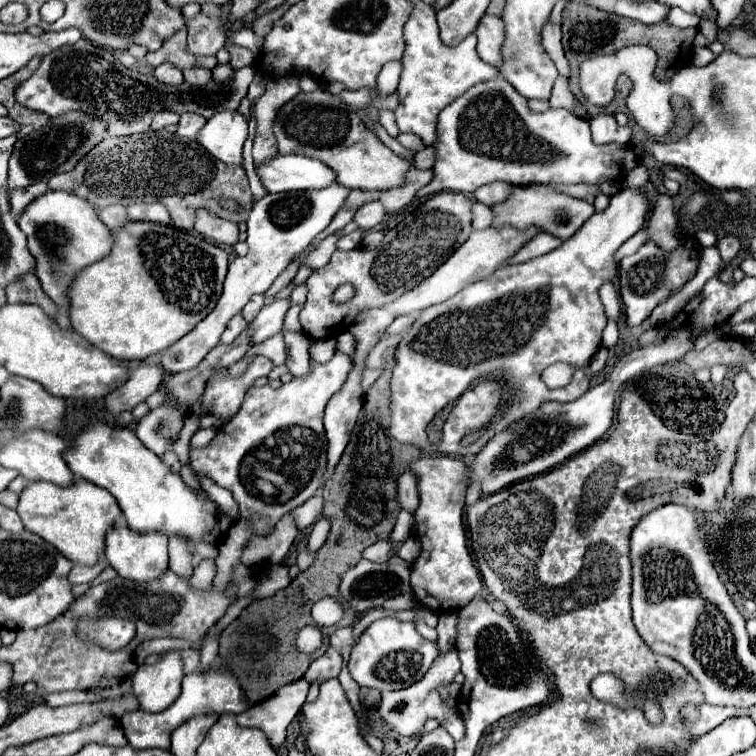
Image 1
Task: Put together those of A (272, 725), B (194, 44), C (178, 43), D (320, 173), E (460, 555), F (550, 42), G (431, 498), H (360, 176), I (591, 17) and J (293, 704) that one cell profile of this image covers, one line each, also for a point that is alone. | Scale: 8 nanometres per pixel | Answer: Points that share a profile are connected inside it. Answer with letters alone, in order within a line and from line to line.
A J
B
C
D
E G
F
H
I

